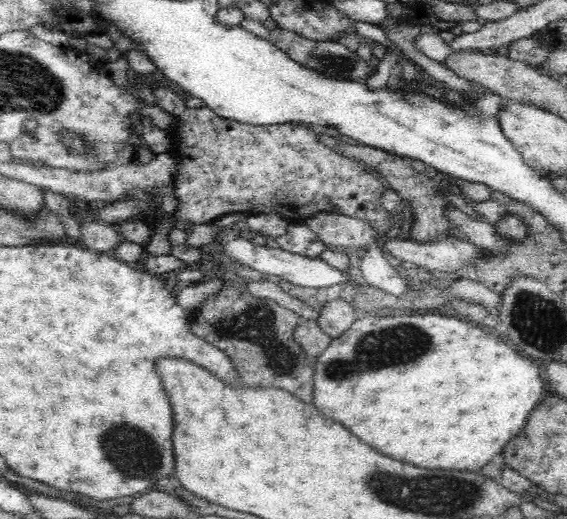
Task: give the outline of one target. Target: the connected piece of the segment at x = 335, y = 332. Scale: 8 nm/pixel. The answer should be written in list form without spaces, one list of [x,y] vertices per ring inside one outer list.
[[[332,299],[324,303],[319,312],[319,326],[332,339],[342,336],[357,320],[359,311],[344,299]]]

